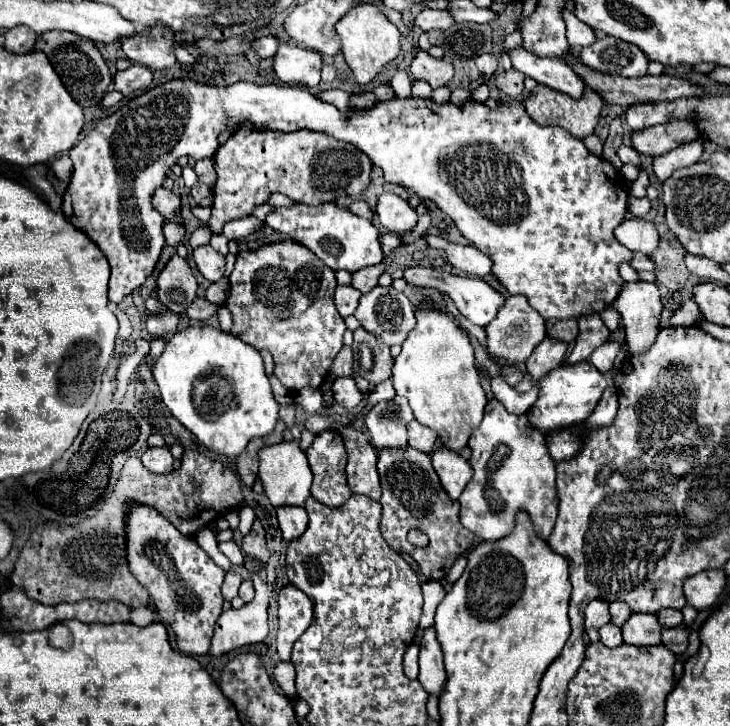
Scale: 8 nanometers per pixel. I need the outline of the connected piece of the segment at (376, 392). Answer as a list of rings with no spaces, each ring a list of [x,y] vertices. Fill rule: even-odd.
[[[383,381],[383,383],[379,383],[379,385],[375,385],[373,389],[371,389],[371,393],[367,395],[367,411],[371,409],[371,407],[375,407],[377,403],[381,403],[381,401],[387,401],[387,399],[393,399],[395,397],[395,389],[393,389],[393,383],[391,381]]]

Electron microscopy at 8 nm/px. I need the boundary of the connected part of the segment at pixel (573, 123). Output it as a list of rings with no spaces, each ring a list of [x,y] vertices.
[[[537,85],[525,99],[525,109],[535,123],[539,123],[539,125],[559,125],[579,139],[583,139],[583,137],[587,137],[595,131],[603,105],[605,105],[603,97],[597,91],[593,91],[591,87],[585,87],[581,99],[573,99],[569,95],[557,95],[557,91],[551,91],[545,85]]]

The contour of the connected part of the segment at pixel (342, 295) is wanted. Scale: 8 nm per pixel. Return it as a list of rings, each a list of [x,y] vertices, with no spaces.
[[[351,285],[337,287],[333,301],[335,301],[335,307],[337,307],[339,315],[341,317],[353,315],[355,309],[357,309],[357,305],[359,305],[359,297],[361,297],[361,293],[355,287],[351,287]]]

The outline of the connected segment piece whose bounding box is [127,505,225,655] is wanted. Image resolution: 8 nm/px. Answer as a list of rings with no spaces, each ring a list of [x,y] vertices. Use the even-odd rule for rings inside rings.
[[[135,505],[127,515],[127,559],[137,581],[141,581],[143,587],[149,591],[163,623],[169,623],[173,627],[177,635],[179,651],[185,655],[207,653],[211,645],[215,621],[223,611],[221,585],[223,585],[225,573],[219,571],[219,567],[191,537],[181,535],[181,531],[177,531],[163,515],[153,511],[153,507],[145,507],[145,505]]]

